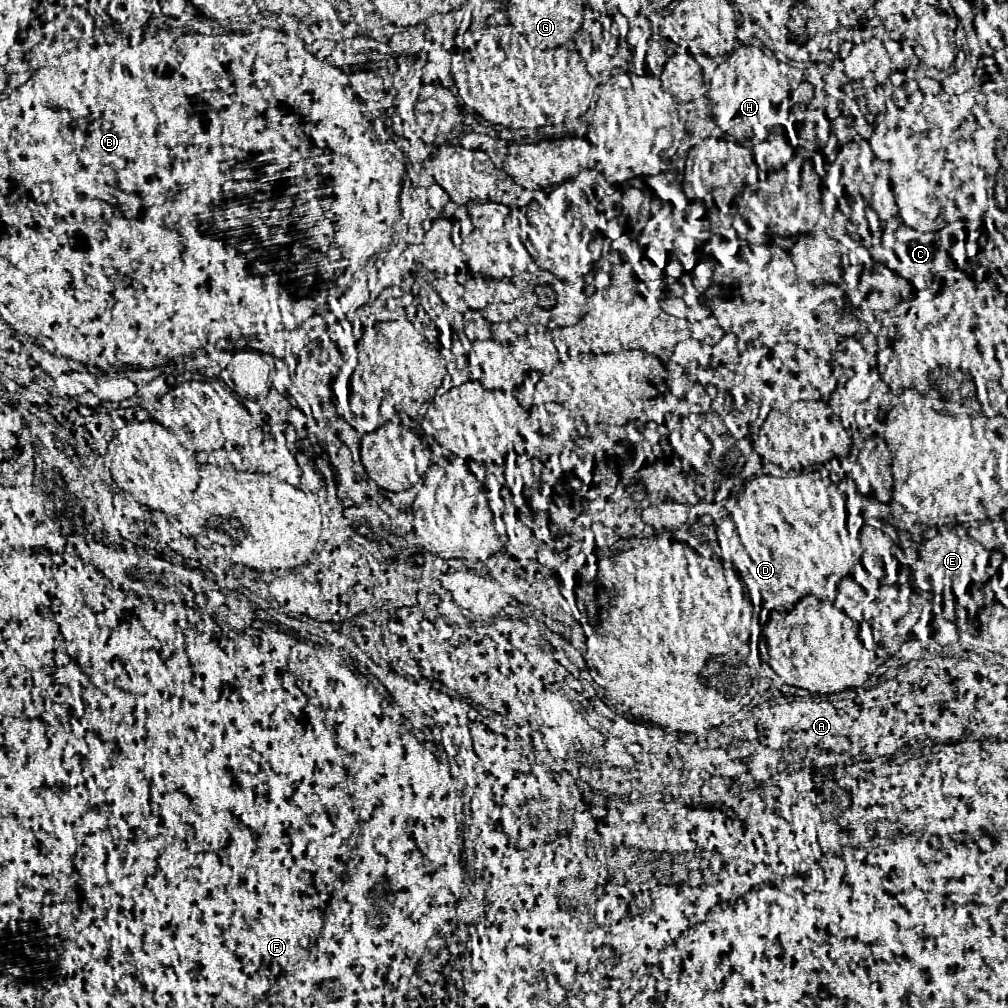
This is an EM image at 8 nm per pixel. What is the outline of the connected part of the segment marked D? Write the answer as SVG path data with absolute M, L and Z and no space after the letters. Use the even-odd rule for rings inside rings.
M820 472L788 478L760 476L750 480L734 494L732 502L726 504L726 516L718 522L718 548L720 558L728 562L744 582L750 600L766 612L788 612L808 594L814 594L820 602L832 604L838 584L846 576L852 576L856 564L846 530L844 494Z

